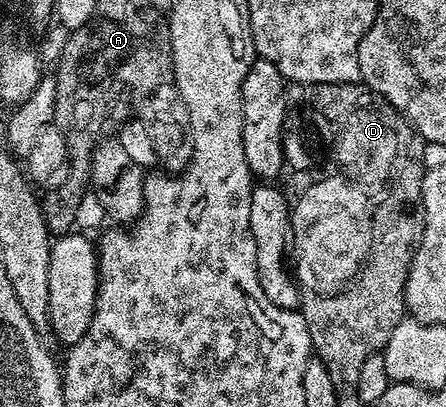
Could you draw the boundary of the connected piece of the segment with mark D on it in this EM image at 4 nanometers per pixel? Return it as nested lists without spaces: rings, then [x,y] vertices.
[[[293,82],[285,89],[286,162],[294,173],[305,170],[312,177],[312,183],[290,210],[290,246],[296,249],[294,277],[300,287],[299,311],[308,325],[315,357],[328,365],[330,376],[341,387],[356,383],[362,360],[381,353],[394,328],[406,317],[404,285],[422,225],[416,209],[426,169],[424,147],[414,127],[382,95],[363,84]]]

